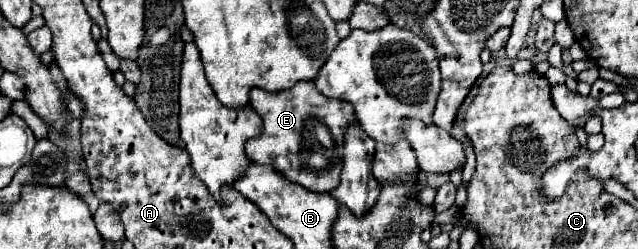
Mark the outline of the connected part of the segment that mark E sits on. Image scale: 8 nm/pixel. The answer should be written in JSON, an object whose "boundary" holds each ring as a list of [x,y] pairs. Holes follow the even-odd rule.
{"boundary":[[[299,81],[297,85],[293,85],[293,89],[287,89],[281,93],[251,89],[249,103],[263,119],[261,135],[245,143],[245,153],[251,161],[273,165],[289,181],[295,181],[297,185],[317,193],[333,191],[339,185],[341,159],[343,159],[343,151],[341,151],[343,133],[355,115],[353,105],[349,105],[349,101],[341,99],[341,103],[331,103],[329,97],[325,97],[315,89],[313,81]],[[317,121],[329,129],[333,145],[323,145],[317,139],[315,135]]]}

